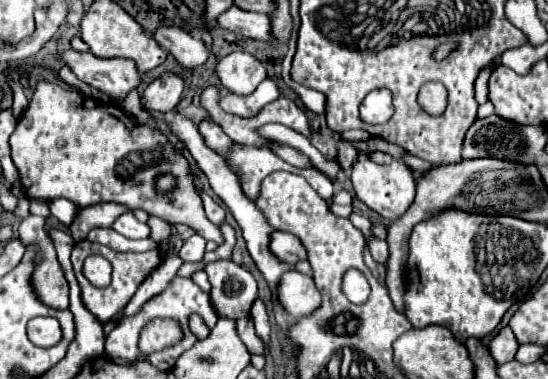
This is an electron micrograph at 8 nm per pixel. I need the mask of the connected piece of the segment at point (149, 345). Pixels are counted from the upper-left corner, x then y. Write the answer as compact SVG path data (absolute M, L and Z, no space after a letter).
M153 319L142 330L139 348L142 355L166 349L182 339L182 327L174 319Z

